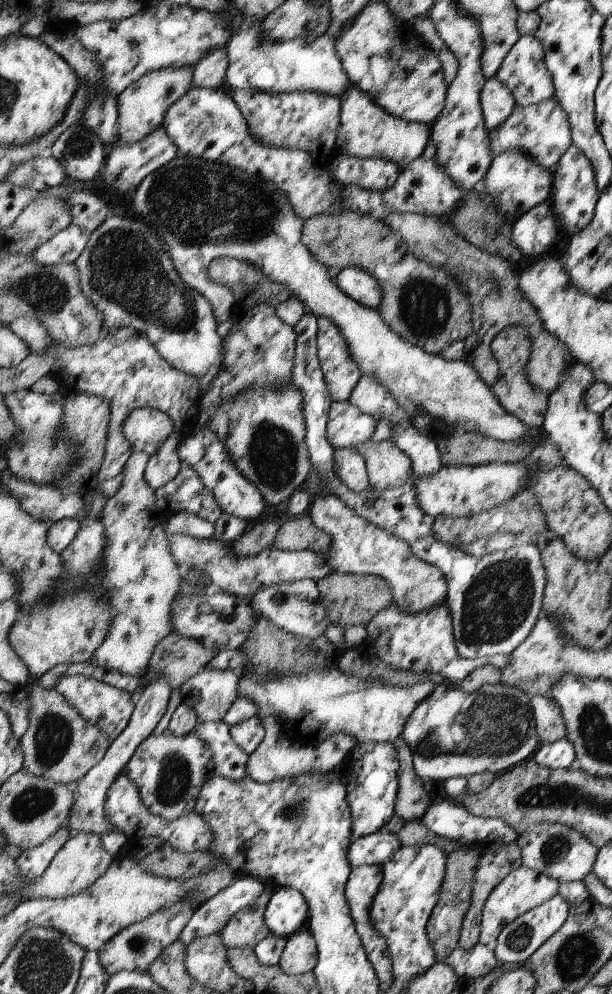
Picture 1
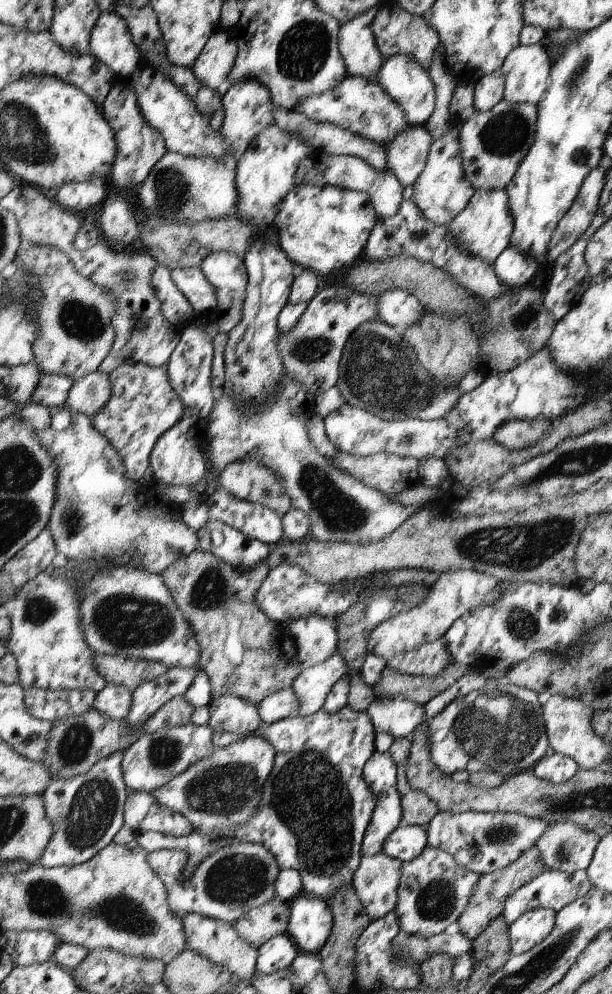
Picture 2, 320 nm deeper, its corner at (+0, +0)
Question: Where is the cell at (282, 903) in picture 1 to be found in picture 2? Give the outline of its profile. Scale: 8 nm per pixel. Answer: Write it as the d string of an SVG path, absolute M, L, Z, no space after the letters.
M300 894L290 905L291 918L286 933L300 952L319 954L334 929L330 903L325 899Z

